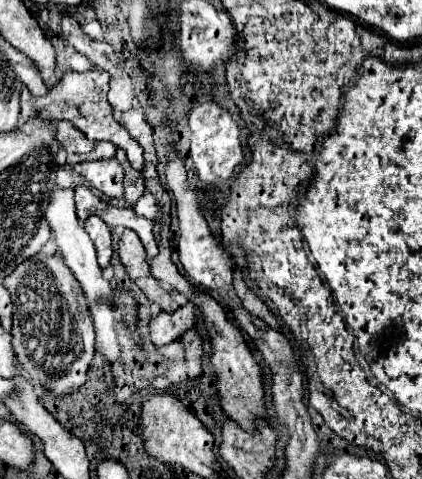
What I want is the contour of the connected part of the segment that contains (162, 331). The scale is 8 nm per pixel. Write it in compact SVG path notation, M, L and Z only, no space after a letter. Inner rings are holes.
M187 303L177 313L159 313L149 321L149 337L155 347L163 347L179 339L187 329L195 325L195 307Z

